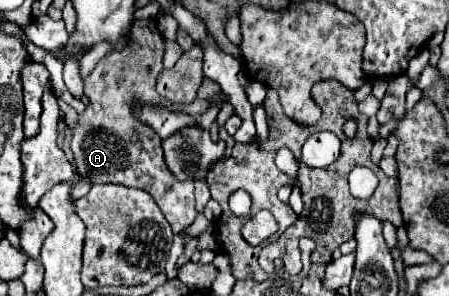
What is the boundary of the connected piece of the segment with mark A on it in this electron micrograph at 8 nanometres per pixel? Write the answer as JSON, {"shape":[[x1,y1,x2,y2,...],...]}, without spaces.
{"shape":[[138,19,132,23,130,29,130,43,126,45,124,51,120,53,110,53,98,61,98,65,92,71,92,101,86,107,84,113,78,115,78,123,70,127,70,149,74,153,72,165,76,167,76,175,88,179,92,185,100,183,116,183,116,185,126,185,126,187,136,187,144,189,152,195,156,205,160,207,162,215,166,221,172,225,174,233,182,233,188,225,194,223,196,219,196,209,194,209,194,181,184,181,180,183,166,167,164,157,162,157,162,139,150,129,138,123,132,117,132,101,134,99,144,99,146,103,160,103,156,95,156,77,162,71,162,53,164,53,164,39,156,29,154,19]]}

